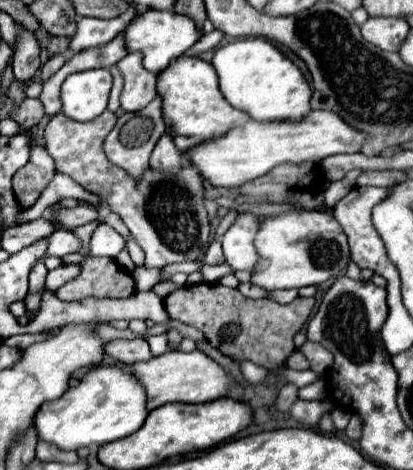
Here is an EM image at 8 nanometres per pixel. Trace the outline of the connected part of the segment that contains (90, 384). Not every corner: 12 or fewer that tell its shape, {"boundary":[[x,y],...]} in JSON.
{"boundary":[[95,366],[35,418],[61,450],[137,432],[149,410],[127,368]]}

